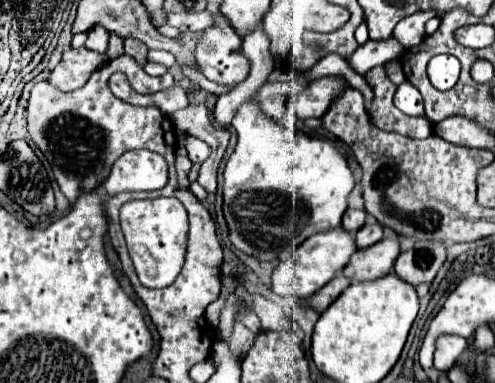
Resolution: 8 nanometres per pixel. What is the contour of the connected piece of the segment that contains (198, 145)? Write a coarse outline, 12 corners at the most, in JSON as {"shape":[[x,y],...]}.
{"shape":[[187,138],[189,160],[197,164],[205,162],[211,148],[203,140]]}

